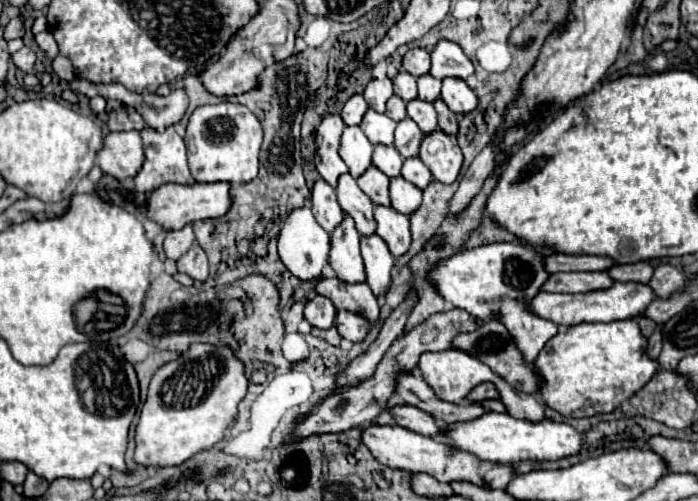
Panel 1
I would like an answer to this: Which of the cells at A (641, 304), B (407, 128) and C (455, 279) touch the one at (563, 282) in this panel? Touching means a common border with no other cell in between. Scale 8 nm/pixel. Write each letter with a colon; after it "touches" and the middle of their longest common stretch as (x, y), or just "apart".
A: touches (577, 292)
B: apart
C: touches (545, 282)

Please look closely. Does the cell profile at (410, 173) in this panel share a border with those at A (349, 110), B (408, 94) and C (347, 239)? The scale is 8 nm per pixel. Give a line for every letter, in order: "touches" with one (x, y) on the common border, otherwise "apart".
A: apart
B: apart
C: apart

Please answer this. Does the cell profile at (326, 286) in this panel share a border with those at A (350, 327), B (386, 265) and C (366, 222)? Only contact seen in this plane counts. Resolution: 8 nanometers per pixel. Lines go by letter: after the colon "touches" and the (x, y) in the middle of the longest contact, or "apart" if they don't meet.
A: touches (356, 312)
B: touches (370, 289)
C: apart

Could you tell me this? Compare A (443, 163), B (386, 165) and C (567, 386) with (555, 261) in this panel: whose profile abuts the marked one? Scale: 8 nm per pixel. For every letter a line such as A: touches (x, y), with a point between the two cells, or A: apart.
A: apart
B: apart
C: apart

